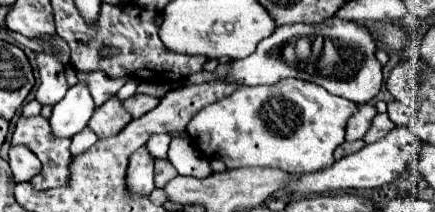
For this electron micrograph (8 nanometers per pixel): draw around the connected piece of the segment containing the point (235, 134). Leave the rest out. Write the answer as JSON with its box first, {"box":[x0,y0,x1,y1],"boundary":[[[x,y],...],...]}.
{"box":[186,78,358,172],"boundary":[[[286,78],[274,86],[240,86],[224,100],[196,112],[186,130],[208,160],[222,160],[228,168],[268,166],[286,172],[316,172],[334,164],[332,152],[344,142],[346,122],[356,108],[358,106],[354,102],[332,96],[326,88],[312,82]]]}

